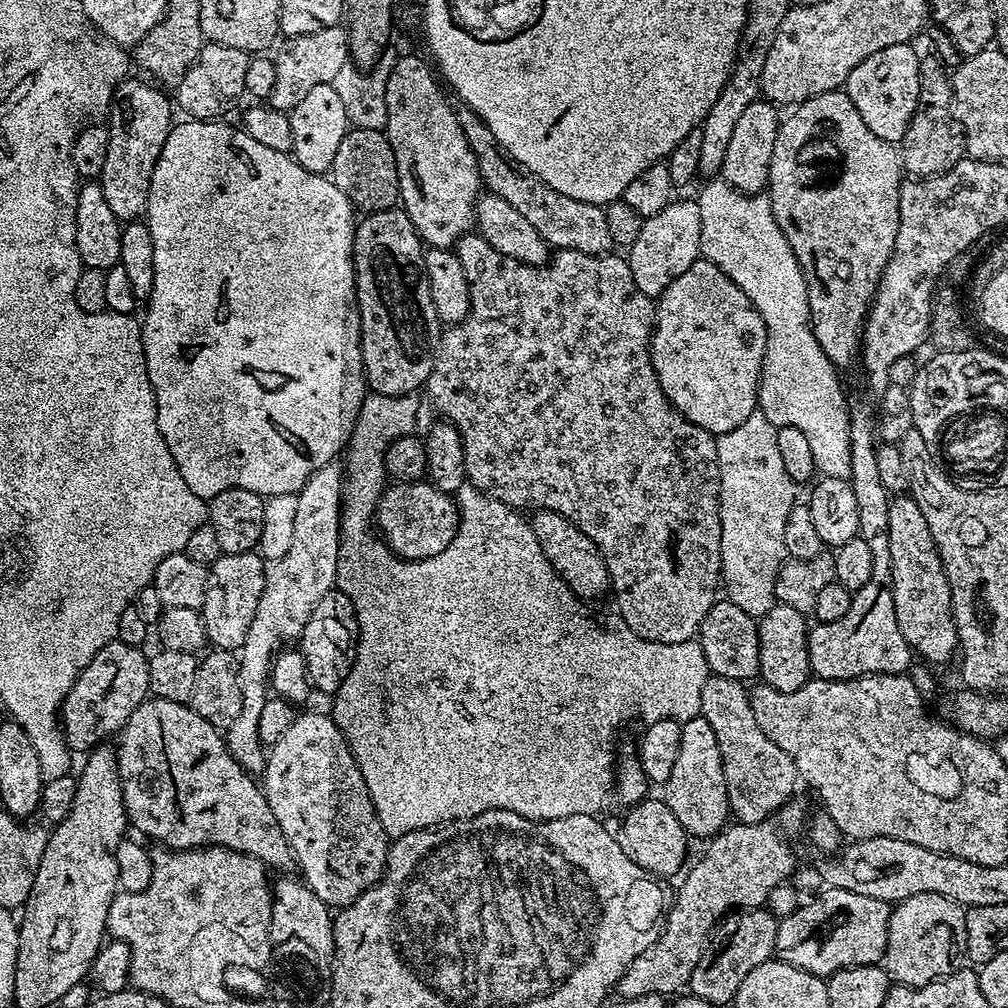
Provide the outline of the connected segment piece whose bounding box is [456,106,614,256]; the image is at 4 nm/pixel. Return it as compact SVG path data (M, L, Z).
M457 107L456 117L462 126L462 134L466 134L466 142L470 142L470 150L474 150L483 187L506 198L506 202L510 202L510 206L514 206L514 210L518 210L518 214L522 214L522 218L526 218L526 222L530 222L530 226L538 230L549 249L578 250L591 256L602 256L613 251L610 229L601 205L578 202L578 198L566 198L566 194L558 194L558 190L539 180L530 169L505 152L498 138L490 134L490 130L482 122L482 118L474 114L474 110Z

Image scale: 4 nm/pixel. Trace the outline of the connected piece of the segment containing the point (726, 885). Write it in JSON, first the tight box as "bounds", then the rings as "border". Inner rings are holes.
{"bounds":[618,798,809,1000],"border":[[[793,798],[769,820],[757,824],[732,822],[711,837],[704,857],[692,869],[687,869],[688,877],[681,882],[676,901],[673,904],[671,901],[667,909],[660,937],[625,970],[618,985],[621,997],[624,1000],[639,996],[668,998],[683,993],[691,985],[694,968],[708,947],[716,925],[737,910],[767,905],[774,889],[793,879],[796,852],[792,849],[792,839],[805,831],[809,815],[803,802]]]}

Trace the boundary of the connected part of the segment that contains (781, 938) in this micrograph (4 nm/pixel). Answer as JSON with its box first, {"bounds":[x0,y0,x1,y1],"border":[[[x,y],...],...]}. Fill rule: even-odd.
{"bounds":[775,886,893,978],"border":[[[831,886],[823,889],[817,900],[801,903],[796,912],[783,917],[778,923],[775,955],[790,966],[798,966],[810,974],[827,978],[843,968],[854,966],[879,965],[888,946],[888,927],[893,905],[878,898],[866,898],[866,894],[853,894],[851,890],[842,890]]]}

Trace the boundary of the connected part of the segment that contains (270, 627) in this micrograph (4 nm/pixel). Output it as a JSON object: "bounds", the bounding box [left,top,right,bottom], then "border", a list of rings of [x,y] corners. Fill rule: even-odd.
{"bounds":[226,462,344,774],"border":[[[333,462],[322,466],[313,476],[306,482],[306,486],[302,486],[302,490],[296,493],[298,498],[298,510],[294,514],[294,538],[290,541],[290,551],[283,557],[271,561],[264,570],[264,589],[262,590],[262,598],[258,598],[258,610],[254,614],[254,622],[250,622],[250,630],[246,634],[246,642],[238,649],[238,682],[242,686],[242,706],[238,710],[238,718],[234,718],[234,722],[228,725],[226,729],[226,745],[228,752],[249,774],[263,773],[266,759],[266,745],[258,738],[258,717],[262,715],[262,706],[266,706],[270,695],[270,677],[272,674],[272,662],[276,659],[277,652],[285,647],[287,640],[295,641],[301,630],[306,626],[306,622],[310,622],[310,614],[314,610],[314,606],[318,602],[322,602],[322,598],[328,592],[336,588],[336,567],[338,566],[338,554],[340,553],[340,510],[342,507],[342,493],[344,491],[344,469],[339,463]]]}

